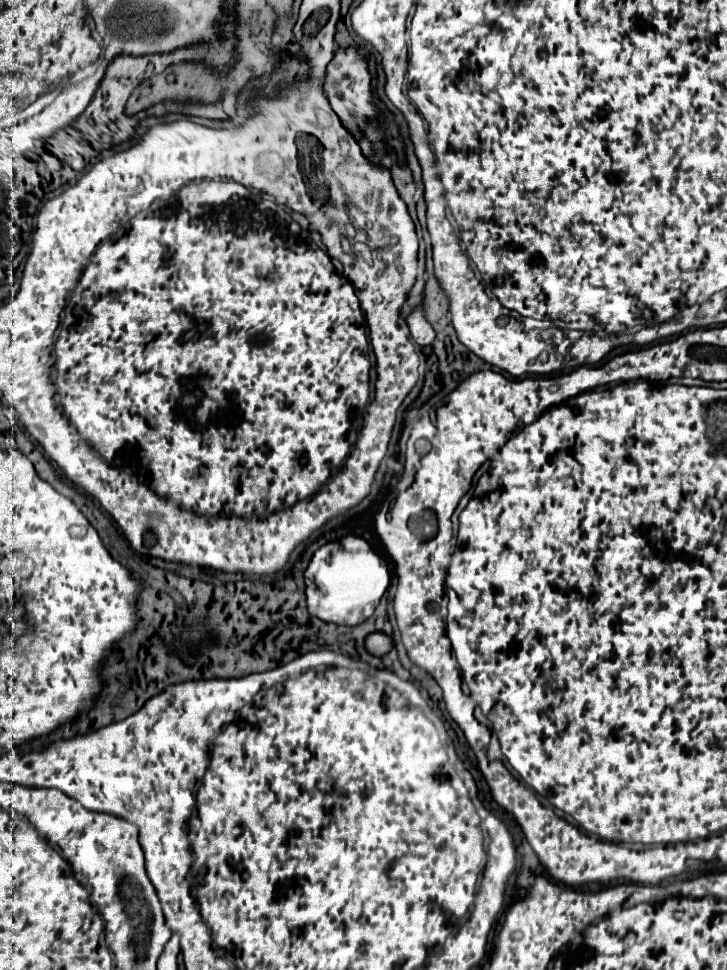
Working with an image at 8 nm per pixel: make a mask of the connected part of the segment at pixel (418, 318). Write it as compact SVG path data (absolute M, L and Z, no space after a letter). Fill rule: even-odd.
M421 306L409 316L409 330L413 340L421 347L429 346L435 339L435 331L429 322L425 322Z

